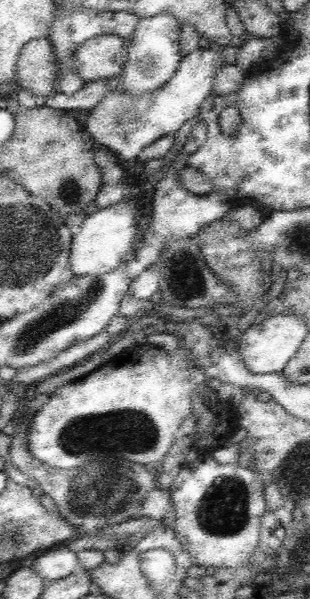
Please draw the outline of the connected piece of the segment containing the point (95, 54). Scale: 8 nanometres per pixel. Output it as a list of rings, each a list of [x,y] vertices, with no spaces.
[[[115,34],[88,39],[73,51],[73,68],[84,82],[119,76],[125,67],[130,42],[128,38]]]

